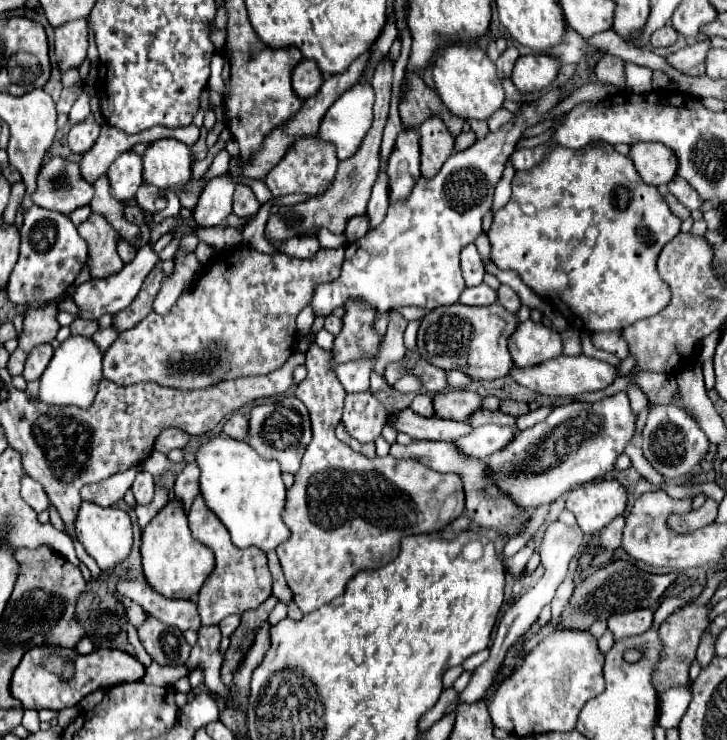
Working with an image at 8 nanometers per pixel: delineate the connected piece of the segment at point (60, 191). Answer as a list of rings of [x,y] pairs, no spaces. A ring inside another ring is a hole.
[[[50,157],[38,173],[38,189],[32,199],[38,207],[70,215],[74,209],[88,205],[92,195],[94,189],[88,181],[82,181],[78,163]]]

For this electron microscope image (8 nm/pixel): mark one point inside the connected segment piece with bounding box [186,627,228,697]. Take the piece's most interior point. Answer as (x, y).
(205, 652)

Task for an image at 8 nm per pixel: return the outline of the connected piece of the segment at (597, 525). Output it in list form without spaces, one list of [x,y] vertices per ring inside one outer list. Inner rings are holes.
[[[606,479],[598,485],[586,483],[576,487],[566,497],[566,507],[574,513],[578,527],[588,537],[600,535],[616,517],[626,513],[628,493],[616,479]]]

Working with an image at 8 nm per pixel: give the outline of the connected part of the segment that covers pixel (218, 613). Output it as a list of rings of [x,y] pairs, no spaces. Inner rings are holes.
[[[198,495],[188,511],[190,531],[192,535],[208,545],[216,555],[216,567],[210,577],[204,581],[202,589],[198,591],[198,613],[202,625],[214,625],[228,615],[242,615],[246,609],[254,609],[264,603],[272,595],[272,577],[266,565],[266,553],[260,549],[238,549],[230,541],[228,529],[214,517],[214,513],[206,507],[202,495]]]

